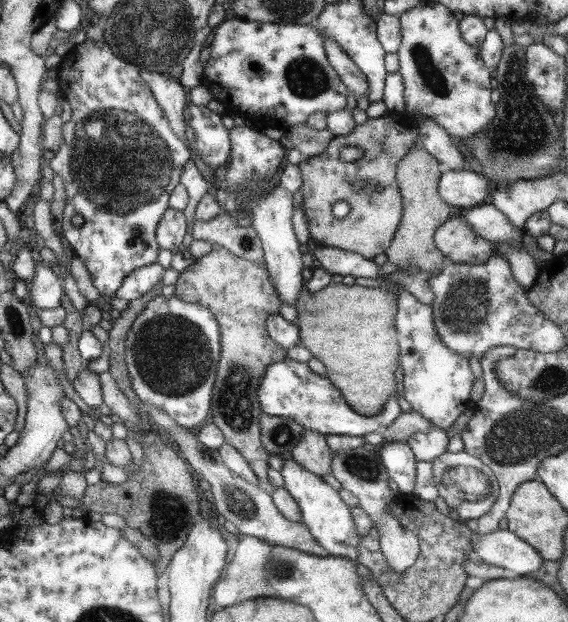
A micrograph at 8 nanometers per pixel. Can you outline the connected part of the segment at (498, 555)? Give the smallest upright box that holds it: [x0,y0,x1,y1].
[465,520,544,576]

